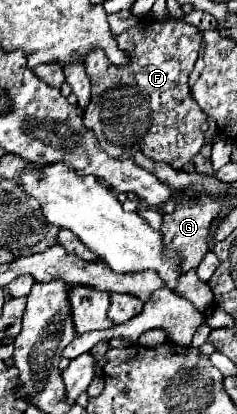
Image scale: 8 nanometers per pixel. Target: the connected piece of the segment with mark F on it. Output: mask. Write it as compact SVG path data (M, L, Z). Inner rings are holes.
M140 18L134 28L116 36L116 40L120 48L130 54L128 66L112 66L106 54L100 50L92 50L84 62L92 82L92 100L84 110L84 126L94 130L100 146L114 158L132 158L134 152L140 150L150 160L168 162L172 168L180 170L194 158L194 154L200 152L204 144L204 134L200 126L208 118L204 110L198 108L188 88L188 76L200 52L200 30L182 20L170 20L160 24Z

